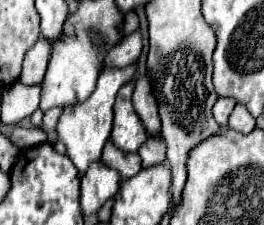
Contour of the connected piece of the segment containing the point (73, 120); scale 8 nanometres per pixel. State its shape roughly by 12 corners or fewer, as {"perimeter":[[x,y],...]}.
{"perimeter":[[133,65],[101,71],[95,93],[67,107],[59,141],[81,175],[101,161],[115,95]]}

